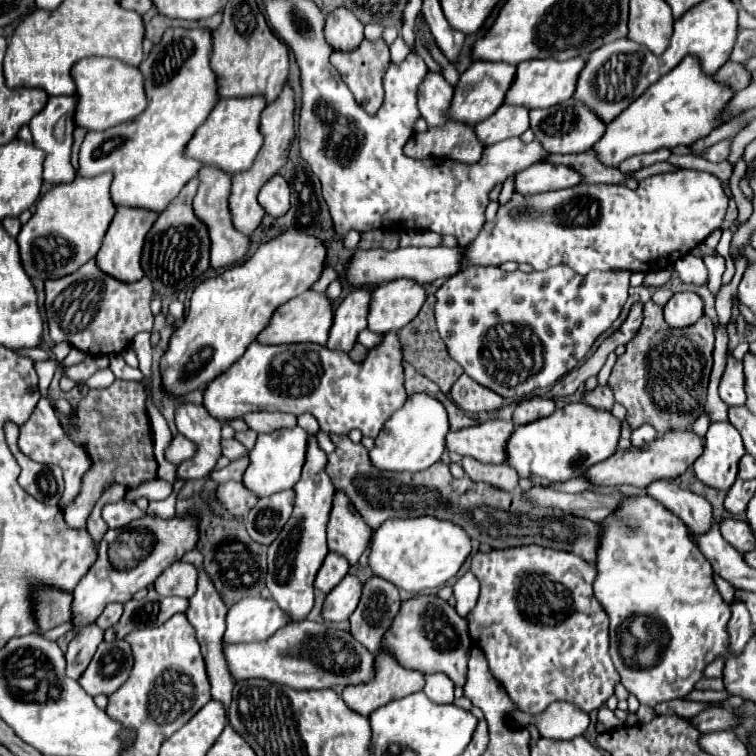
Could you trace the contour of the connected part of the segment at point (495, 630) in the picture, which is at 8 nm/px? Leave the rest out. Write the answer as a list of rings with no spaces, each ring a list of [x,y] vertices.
[[[520,546],[514,550],[492,550],[490,554],[478,552],[472,558],[470,570],[480,580],[480,598],[478,598],[478,604],[470,612],[470,618],[468,618],[470,636],[472,636],[474,644],[484,652],[492,676],[506,688],[510,700],[520,710],[524,710],[528,714],[542,714],[554,702],[570,702],[584,712],[592,712],[592,710],[598,710],[614,694],[614,686],[620,678],[618,678],[618,672],[614,670],[614,664],[612,664],[610,654],[608,654],[608,618],[606,618],[606,612],[602,610],[602,606],[598,606],[598,600],[592,596],[592,582],[596,578],[596,566],[594,564],[578,558],[576,554],[564,552],[564,550],[550,550],[544,546]]]

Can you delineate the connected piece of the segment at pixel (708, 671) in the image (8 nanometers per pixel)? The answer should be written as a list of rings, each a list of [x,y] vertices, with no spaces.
[[[720,657],[710,663],[704,670],[706,678],[720,678],[723,676],[724,658]]]

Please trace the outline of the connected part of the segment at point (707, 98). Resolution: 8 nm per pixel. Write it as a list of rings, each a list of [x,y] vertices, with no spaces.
[[[686,56],[674,70],[664,74],[638,100],[634,100],[634,104],[616,116],[614,122],[606,126],[604,136],[594,144],[594,152],[604,166],[618,168],[622,160],[660,150],[662,146],[690,146],[720,126],[718,114],[732,96],[734,92],[730,92],[730,88],[702,74],[694,56]]]

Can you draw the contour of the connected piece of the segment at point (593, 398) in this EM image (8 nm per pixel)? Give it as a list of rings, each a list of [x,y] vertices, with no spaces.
[[[608,384],[604,386],[596,386],[592,392],[588,392],[584,398],[582,398],[586,404],[594,406],[594,408],[602,408],[602,410],[610,410],[612,404],[614,404],[614,392]]]

